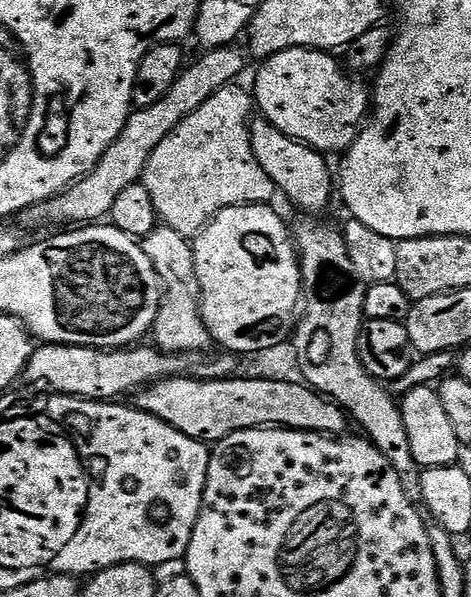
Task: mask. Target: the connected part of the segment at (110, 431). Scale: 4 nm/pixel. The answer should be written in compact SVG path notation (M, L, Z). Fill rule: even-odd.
M75 398L72 402L52 402L48 399L48 403L50 403L50 414L58 414L58 418L62 418L62 414L66 414L66 422L74 422L74 426L78 426L78 430L82 430L82 434L86 434L86 454L90 454L90 466L94 466L94 502L90 502L90 518L86 518L86 530L82 530L82 538L78 538L78 542L74 542L74 546L70 546L70 550L66 550L66 554L62 554L62 558L58 558L58 569L54 574L58 576L83 576L82 574L93 576L102 570L119 566L125 562L159 568L158 566L166 566L169 562L176 561L177 558L178 561L185 559L186 549L192 540L192 532L196 528L198 517L202 511L202 497L208 476L211 447L207 443L192 440L192 436L184 436L184 432L172 428L156 416L145 414L144 411L133 405L130 405L131 407L118 406L122 404L114 400L83 400L81 398Z

